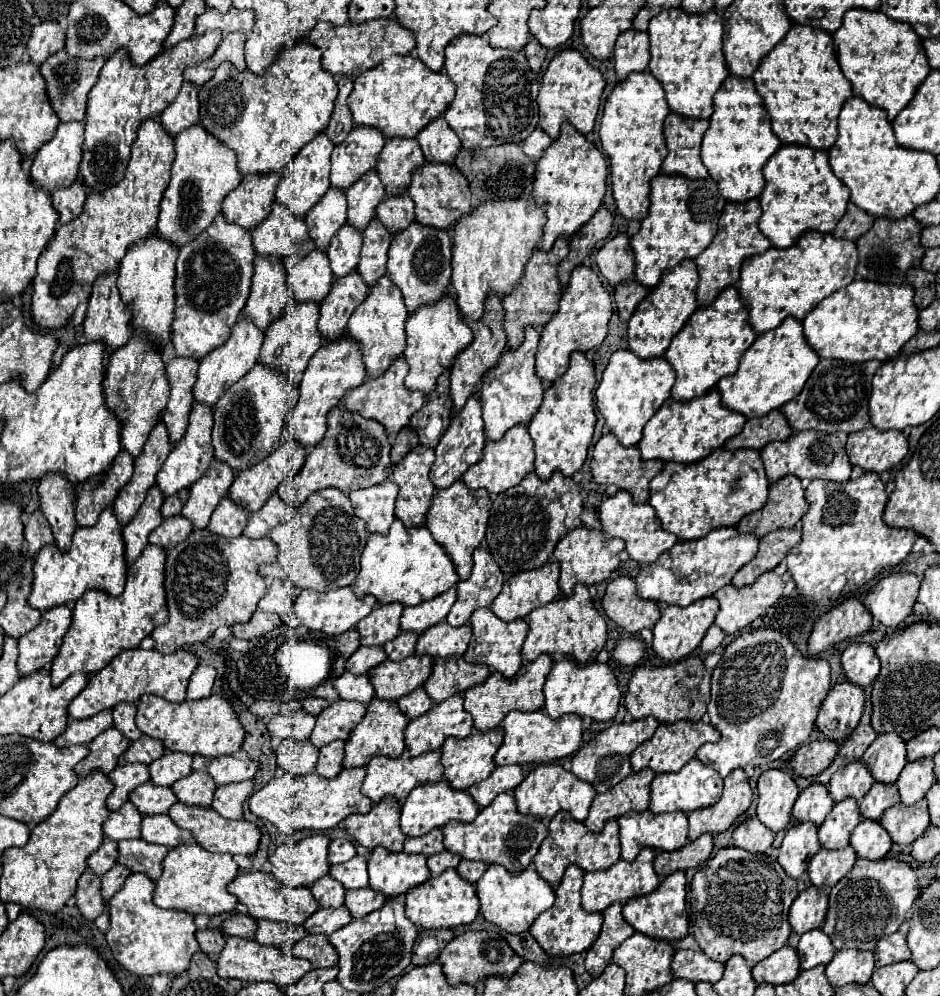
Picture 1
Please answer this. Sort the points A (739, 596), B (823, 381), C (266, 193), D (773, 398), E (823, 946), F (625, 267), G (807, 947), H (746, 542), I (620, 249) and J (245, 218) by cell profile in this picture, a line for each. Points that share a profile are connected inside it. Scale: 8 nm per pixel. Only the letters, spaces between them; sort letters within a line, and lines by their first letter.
A
B
C J
D
E G
F I
H

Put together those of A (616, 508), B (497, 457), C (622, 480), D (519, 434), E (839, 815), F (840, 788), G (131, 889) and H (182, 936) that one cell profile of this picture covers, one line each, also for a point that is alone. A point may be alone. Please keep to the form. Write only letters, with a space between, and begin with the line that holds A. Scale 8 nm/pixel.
A
B D
C
E
F
G H

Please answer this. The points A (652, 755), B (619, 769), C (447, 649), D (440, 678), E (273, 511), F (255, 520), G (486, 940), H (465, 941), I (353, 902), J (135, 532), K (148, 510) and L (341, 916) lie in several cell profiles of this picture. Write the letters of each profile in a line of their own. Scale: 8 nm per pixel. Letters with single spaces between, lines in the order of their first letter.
A
B
C
D
E F
G H
I
J K
L

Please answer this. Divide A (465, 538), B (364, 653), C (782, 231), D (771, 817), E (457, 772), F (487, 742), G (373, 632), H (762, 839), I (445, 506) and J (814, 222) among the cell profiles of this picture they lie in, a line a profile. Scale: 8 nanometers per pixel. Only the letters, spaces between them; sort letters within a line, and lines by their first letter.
A I
B
C J
D
E F
G
H

